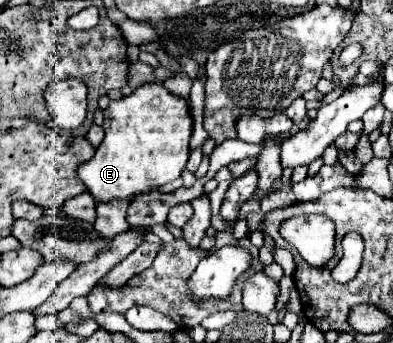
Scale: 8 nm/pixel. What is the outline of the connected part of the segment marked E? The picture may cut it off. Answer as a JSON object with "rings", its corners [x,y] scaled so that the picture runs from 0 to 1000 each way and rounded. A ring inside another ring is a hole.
{"rings":[[[412,239],[361,245],[331,280],[280,297],[265,321],[265,385],[270,397],[244,431],[239,461],[204,478],[198,513],[254,589],[336,577],[356,560],[407,548],[463,507],[483,455],[483,309],[463,280],[422,262]]]}

